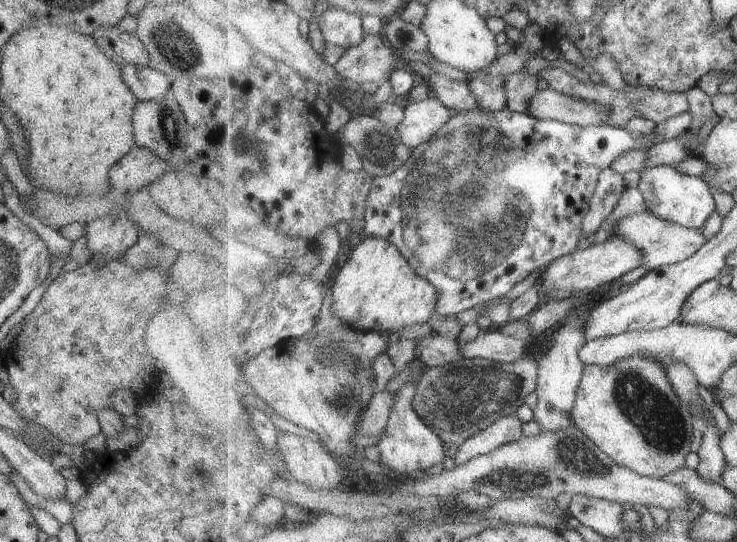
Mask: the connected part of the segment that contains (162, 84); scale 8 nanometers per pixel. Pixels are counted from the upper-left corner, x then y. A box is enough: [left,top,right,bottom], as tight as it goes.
[120,64,171,102]

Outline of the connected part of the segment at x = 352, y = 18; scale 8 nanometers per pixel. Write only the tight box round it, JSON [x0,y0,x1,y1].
[316,8,363,50]

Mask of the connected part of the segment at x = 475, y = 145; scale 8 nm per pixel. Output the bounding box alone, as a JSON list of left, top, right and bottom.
[362,108,657,317]

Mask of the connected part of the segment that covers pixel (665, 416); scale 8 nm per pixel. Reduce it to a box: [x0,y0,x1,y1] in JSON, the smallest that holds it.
[573,357,698,479]

